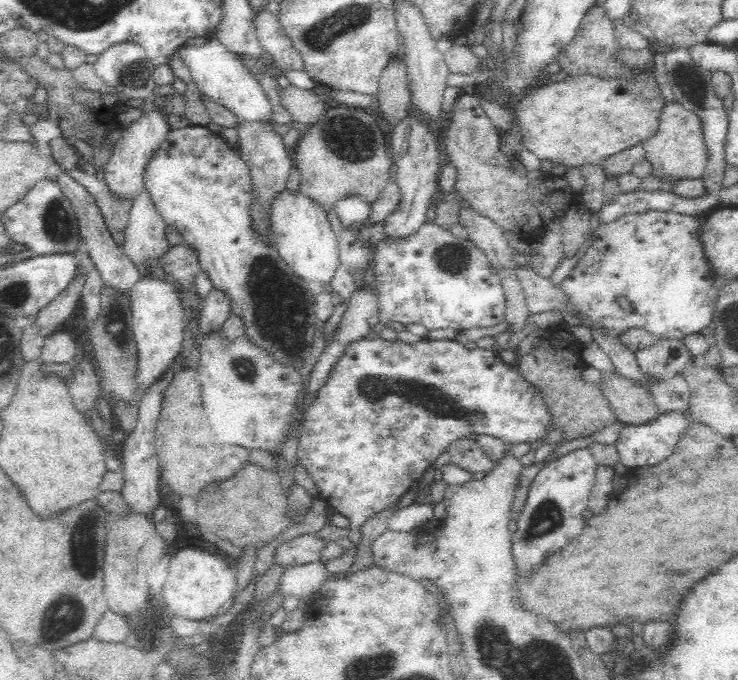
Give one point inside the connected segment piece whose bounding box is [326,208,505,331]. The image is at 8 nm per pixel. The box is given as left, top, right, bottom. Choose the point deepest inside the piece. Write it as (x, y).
(433, 278)

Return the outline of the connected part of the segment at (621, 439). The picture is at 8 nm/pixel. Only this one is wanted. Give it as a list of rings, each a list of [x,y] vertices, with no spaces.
[[[688,410],[688,416],[686,417],[684,417],[684,415],[680,415],[680,413],[662,413],[654,422],[650,422],[650,424],[625,424],[620,429],[618,439],[613,443],[619,456],[619,462],[623,464],[628,470],[632,467],[652,466],[657,462],[662,462],[662,460],[664,460],[668,454],[672,454],[672,450],[674,450],[674,446],[676,446],[676,442],[678,442],[678,438],[680,438],[680,434],[684,432],[684,428],[688,426],[688,424],[691,424],[691,422],[688,420],[689,416],[690,410]]]

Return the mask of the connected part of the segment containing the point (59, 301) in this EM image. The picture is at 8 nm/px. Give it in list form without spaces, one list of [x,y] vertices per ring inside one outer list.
[[[84,272],[78,273],[70,284],[37,314],[35,323],[45,337],[49,337],[58,324],[62,324],[64,320],[68,320],[72,316],[80,302],[86,279],[87,276]]]

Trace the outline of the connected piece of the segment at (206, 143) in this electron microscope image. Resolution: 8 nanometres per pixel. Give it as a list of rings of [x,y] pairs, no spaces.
[[[189,124],[186,127],[178,128],[175,130],[169,130],[166,138],[158,146],[156,152],[148,158],[144,168],[144,184],[145,190],[148,191],[152,204],[156,207],[158,214],[165,220],[167,226],[175,226],[183,236],[183,242],[189,244],[192,248],[197,250],[199,256],[199,263],[201,270],[206,270],[209,274],[212,284],[216,288],[224,288],[229,294],[229,297],[233,300],[231,304],[231,310],[234,315],[242,316],[244,319],[245,333],[249,334],[252,342],[259,343],[260,346],[266,346],[267,350],[271,351],[280,362],[286,362],[287,364],[295,364],[299,359],[303,359],[306,353],[312,348],[312,341],[316,336],[316,322],[315,310],[314,310],[314,298],[315,292],[311,286],[309,286],[304,279],[296,276],[292,269],[288,266],[288,263],[279,255],[279,252],[272,248],[270,245],[266,245],[254,231],[252,231],[252,221],[250,221],[250,198],[252,198],[252,184],[249,174],[249,167],[239,157],[236,152],[230,147],[228,142],[219,134],[210,131],[207,126],[192,125]]]

